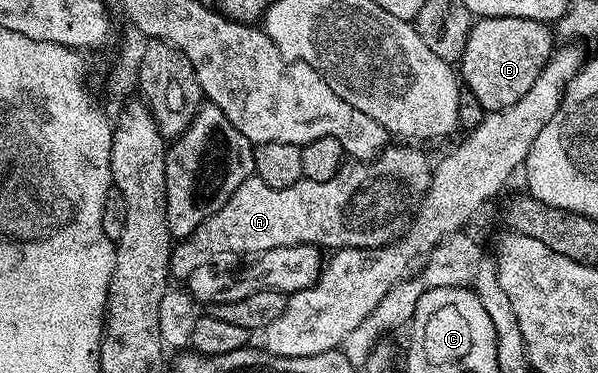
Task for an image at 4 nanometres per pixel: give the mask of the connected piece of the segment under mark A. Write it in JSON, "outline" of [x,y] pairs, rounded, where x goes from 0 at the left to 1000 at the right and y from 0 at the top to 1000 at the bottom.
{"outline":[[[652,389],[629,426],[579,432],[547,485],[520,485],[505,477],[480,507],[453,507],[436,480],[420,475],[386,517],[386,528],[339,603],[333,603],[314,635],[291,649],[283,692],[283,732],[291,751],[314,751],[333,710],[363,700],[368,684],[416,684],[428,689],[438,673],[492,662],[502,651],[520,651],[538,668],[572,662],[644,662],[676,622],[681,590],[692,574],[704,531],[717,504],[721,426],[697,389]]]}

